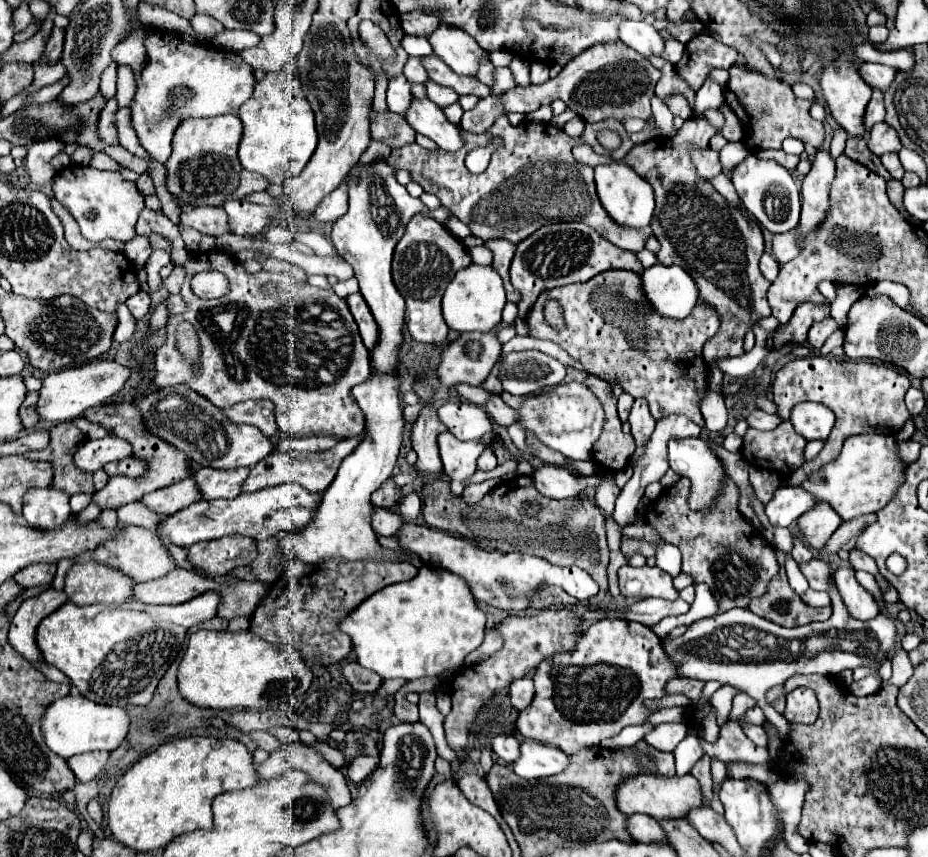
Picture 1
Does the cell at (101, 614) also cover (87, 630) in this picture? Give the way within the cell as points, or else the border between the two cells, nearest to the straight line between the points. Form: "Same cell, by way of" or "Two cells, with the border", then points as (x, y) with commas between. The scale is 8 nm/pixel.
Same cell, by way of (101, 628)

